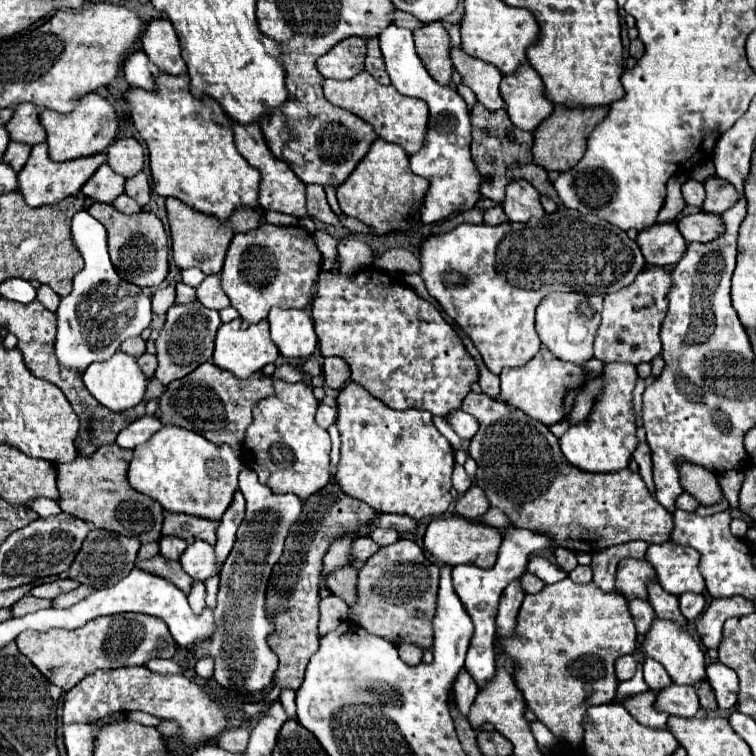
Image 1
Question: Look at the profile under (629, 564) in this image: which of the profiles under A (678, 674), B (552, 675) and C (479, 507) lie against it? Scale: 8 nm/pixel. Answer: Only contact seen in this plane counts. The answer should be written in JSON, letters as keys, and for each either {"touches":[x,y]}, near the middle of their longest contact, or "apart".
{"A":"apart","B":{"touches":[622,594]},"C":"apart"}

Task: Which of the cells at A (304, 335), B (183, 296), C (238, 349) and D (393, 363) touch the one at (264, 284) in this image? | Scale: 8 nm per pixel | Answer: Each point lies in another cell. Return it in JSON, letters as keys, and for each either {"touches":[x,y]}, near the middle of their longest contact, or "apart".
{"A":{"touches":[283,308]},"B":"apart","C":{"touches":[251,324]},"D":{"touches":[315,288]}}

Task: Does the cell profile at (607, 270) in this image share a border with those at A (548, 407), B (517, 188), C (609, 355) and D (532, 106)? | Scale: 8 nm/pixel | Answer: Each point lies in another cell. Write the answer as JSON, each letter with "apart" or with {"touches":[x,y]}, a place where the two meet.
{"A":{"touches":[520,365]},"B":{"touches":[527,220]},"C":{"touches":[627,284]},"D":"apart"}

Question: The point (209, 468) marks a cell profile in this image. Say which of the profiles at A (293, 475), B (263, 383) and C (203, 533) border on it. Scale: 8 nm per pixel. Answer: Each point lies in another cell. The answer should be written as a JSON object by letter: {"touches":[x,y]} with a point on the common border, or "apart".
{"A":{"touches":[241,458]},"B":{"touches":[202,435]},"C":{"touches":[192,515]}}

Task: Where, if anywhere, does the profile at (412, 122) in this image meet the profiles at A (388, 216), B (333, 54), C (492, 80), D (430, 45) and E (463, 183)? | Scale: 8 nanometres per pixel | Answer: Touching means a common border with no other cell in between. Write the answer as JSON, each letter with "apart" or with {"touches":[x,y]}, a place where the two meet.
{"A":{"touches":[395,143]},"B":{"touches":[345,79]},"C":"apart","D":"apart","E":{"touches":[427,116]}}

